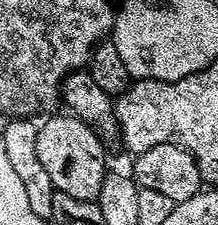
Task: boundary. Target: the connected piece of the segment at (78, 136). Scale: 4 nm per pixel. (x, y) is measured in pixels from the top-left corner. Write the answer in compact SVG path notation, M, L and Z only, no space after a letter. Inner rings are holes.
M57 115L38 126L35 149L54 190L79 200L96 200L107 174L105 149L100 134L74 115Z

